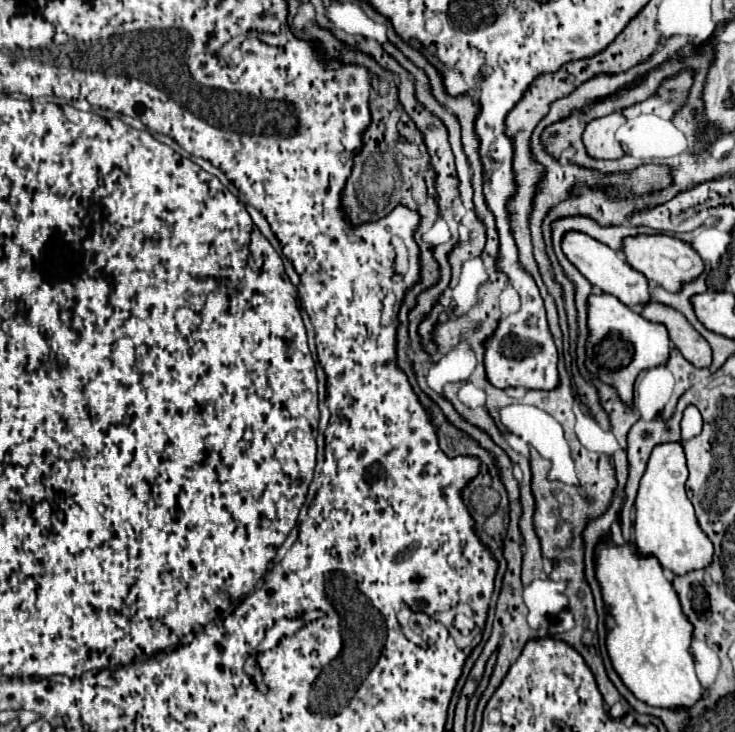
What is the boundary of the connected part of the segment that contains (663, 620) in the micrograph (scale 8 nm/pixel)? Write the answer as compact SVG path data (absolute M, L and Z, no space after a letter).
M603 542L597 546L597 580L601 584L603 600L617 622L617 628L609 630L607 634L607 650L625 686L639 700L651 706L671 708L671 710L691 708L705 694L705 688L695 676L695 664L691 654L693 624L683 614L679 596L671 586L671 582L663 576L661 564L657 564L657 560L641 560L641 556L637 556L637 550L631 544L615 546L613 542Z

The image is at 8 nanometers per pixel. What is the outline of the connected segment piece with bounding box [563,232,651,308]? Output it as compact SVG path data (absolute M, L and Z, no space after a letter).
M569 232L565 238L563 238L563 252L567 254L567 258L577 266L577 270L599 290L603 290L605 294L611 294L615 298L619 298L623 304L627 306L645 306L651 302L651 294L649 294L649 280L633 270L625 256L621 252L615 252L611 250L609 246L589 238L587 234L581 234L581 232Z

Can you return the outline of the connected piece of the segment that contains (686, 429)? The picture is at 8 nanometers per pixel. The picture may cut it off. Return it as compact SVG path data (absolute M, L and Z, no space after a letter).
M689 406L683 414L683 420L681 420L681 434L683 434L683 440L689 440L693 436L699 436L703 430L703 416L697 408Z

